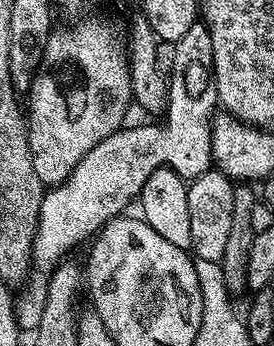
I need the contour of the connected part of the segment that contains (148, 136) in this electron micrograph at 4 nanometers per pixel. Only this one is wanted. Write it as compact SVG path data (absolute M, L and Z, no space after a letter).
M196 23L181 35L179 41L173 45L175 62L169 70L170 102L167 106L165 116L162 118L163 125L135 125L124 127L119 132L109 135L105 140L99 141L93 151L81 159L77 165L60 185L48 188L43 195L41 203L41 215L39 216L39 227L35 236L35 247L32 253L34 272L30 274L27 290L23 298L17 301L17 316L20 330L38 330L41 317L45 311L47 299L48 275L55 272L55 269L64 259L72 256L78 245L83 245L92 240L103 226L108 225L115 217L124 212L123 209L131 200L133 202L140 196L153 171L163 166L170 168L177 175L184 179L200 177L202 173L212 168L213 158L211 156L211 129L217 116L219 96L215 90L215 68L213 67L213 39L209 35L206 24Z

